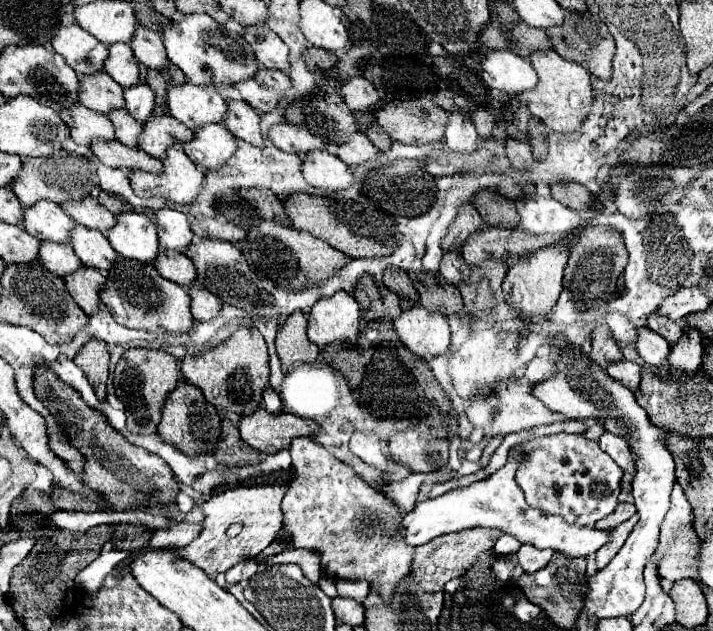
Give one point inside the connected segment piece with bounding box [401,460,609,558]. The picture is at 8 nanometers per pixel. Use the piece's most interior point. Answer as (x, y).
(496, 502)

